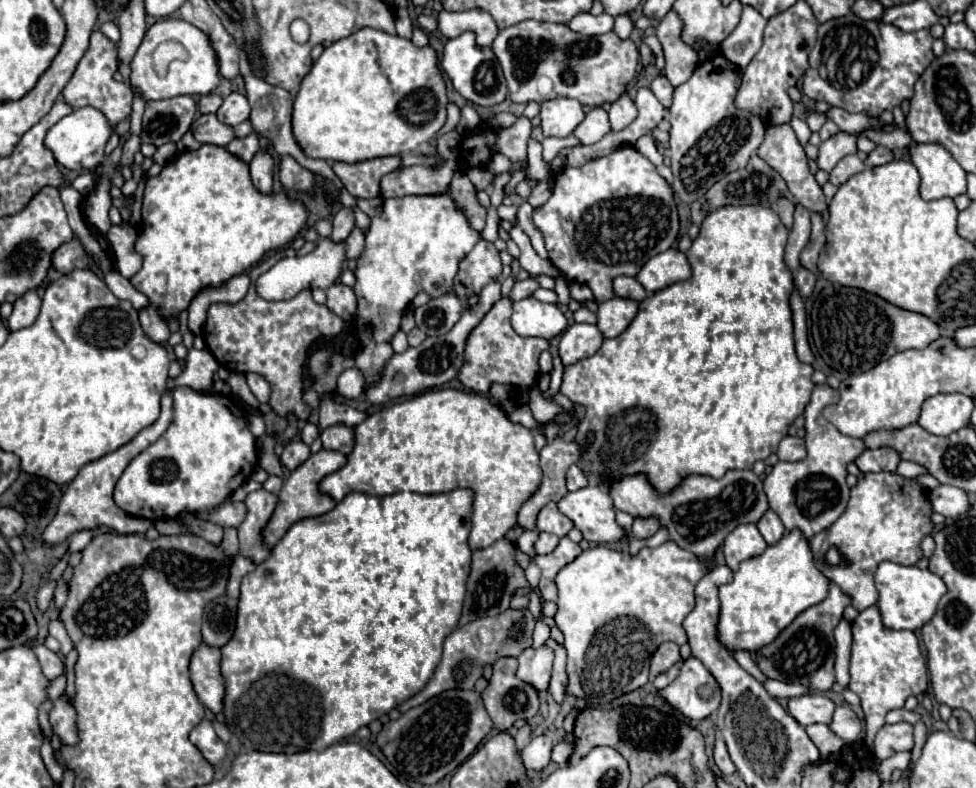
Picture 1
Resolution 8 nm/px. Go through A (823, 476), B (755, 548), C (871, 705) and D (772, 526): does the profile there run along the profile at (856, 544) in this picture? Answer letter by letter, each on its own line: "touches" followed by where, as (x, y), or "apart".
A: touches (837, 519)
B: apart
C: touches (867, 607)
D: apart

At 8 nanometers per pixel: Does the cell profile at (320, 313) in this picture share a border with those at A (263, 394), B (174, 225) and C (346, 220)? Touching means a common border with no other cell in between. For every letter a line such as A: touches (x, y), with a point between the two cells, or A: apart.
A: touches (265, 380)
B: touches (267, 255)
C: apart

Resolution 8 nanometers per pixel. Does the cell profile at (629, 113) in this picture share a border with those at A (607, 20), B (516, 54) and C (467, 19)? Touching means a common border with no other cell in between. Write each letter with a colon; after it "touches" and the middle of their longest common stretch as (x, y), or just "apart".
A: apart
B: touches (618, 98)
C: apart

